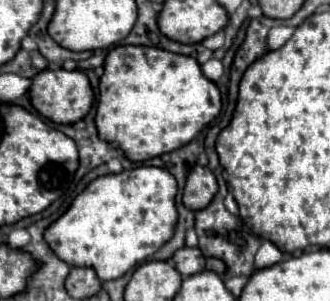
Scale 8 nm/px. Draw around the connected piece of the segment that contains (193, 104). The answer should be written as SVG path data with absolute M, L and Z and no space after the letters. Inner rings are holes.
M115 46L103 64L105 72L99 80L99 102L95 126L99 138L119 144L131 162L143 162L165 152L173 152L191 142L199 132L213 123L221 112L221 94L215 82L207 80L195 58L173 54L149 46Z

